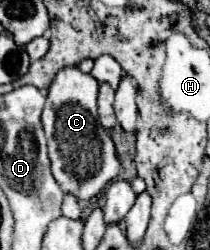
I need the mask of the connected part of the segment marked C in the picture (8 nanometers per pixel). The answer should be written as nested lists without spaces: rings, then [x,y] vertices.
[[[62,68],[48,88],[46,106],[42,112],[42,124],[48,138],[48,156],[52,162],[52,176],[60,184],[64,194],[76,200],[90,200],[98,196],[108,182],[120,172],[120,160],[116,156],[114,142],[106,128],[98,122],[98,80],[92,74],[74,68]]]

